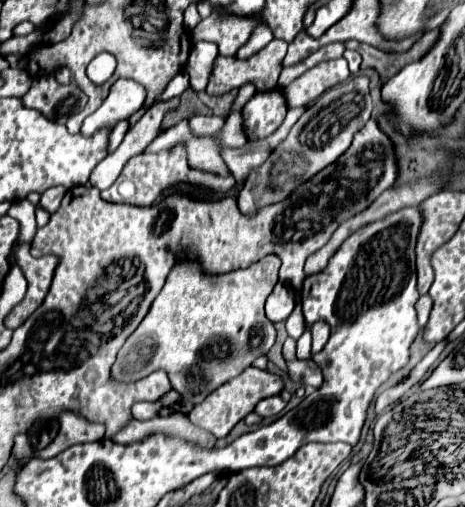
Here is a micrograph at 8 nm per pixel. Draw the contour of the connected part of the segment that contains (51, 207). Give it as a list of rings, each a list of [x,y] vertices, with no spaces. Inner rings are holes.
[[[52,187],[52,189],[46,189],[38,201],[38,207],[42,207],[44,211],[48,213],[56,213],[56,209],[60,207],[60,201],[64,197],[66,189],[60,189],[60,187]]]

